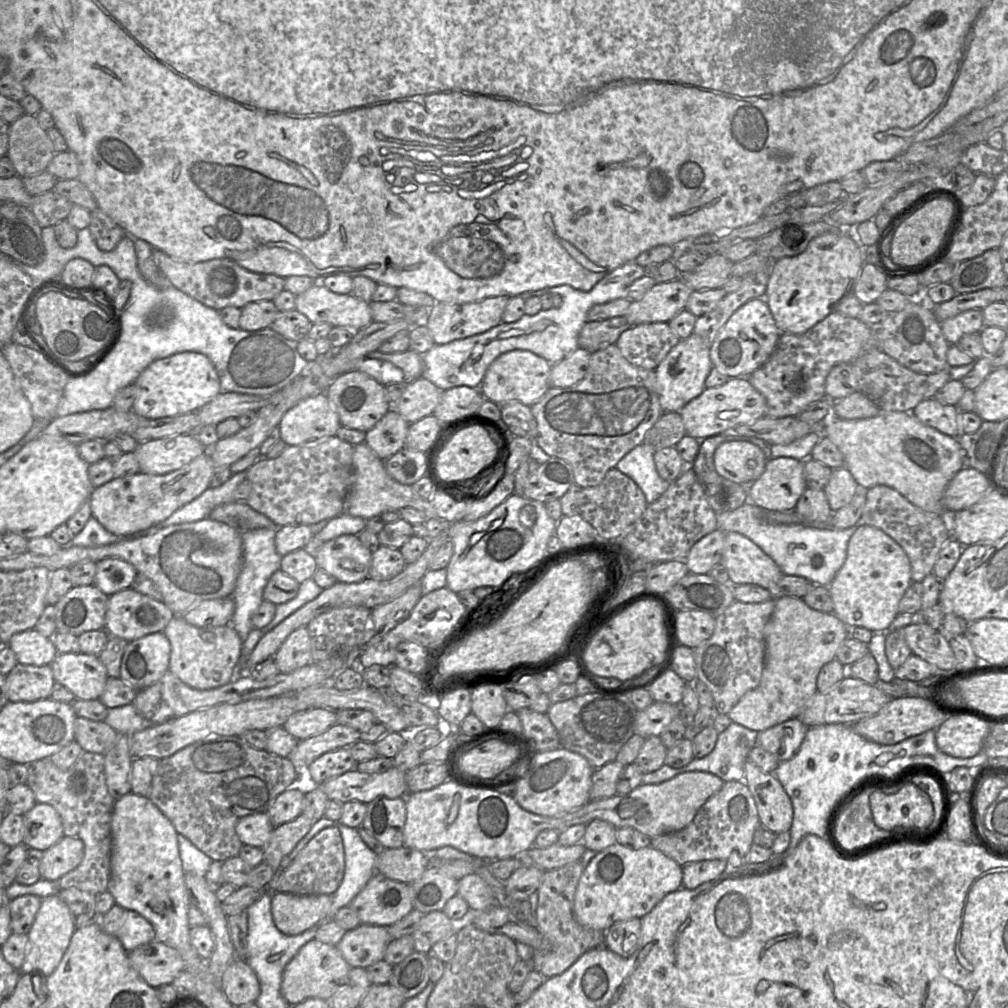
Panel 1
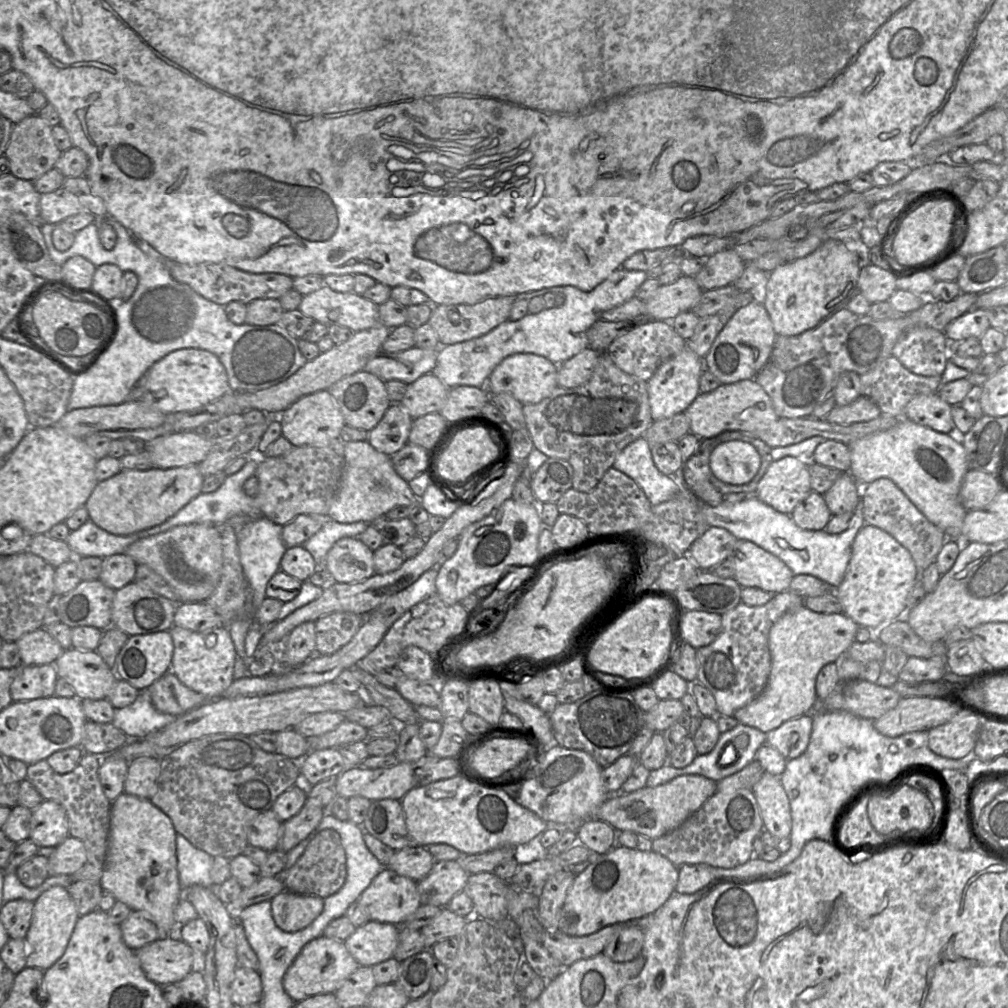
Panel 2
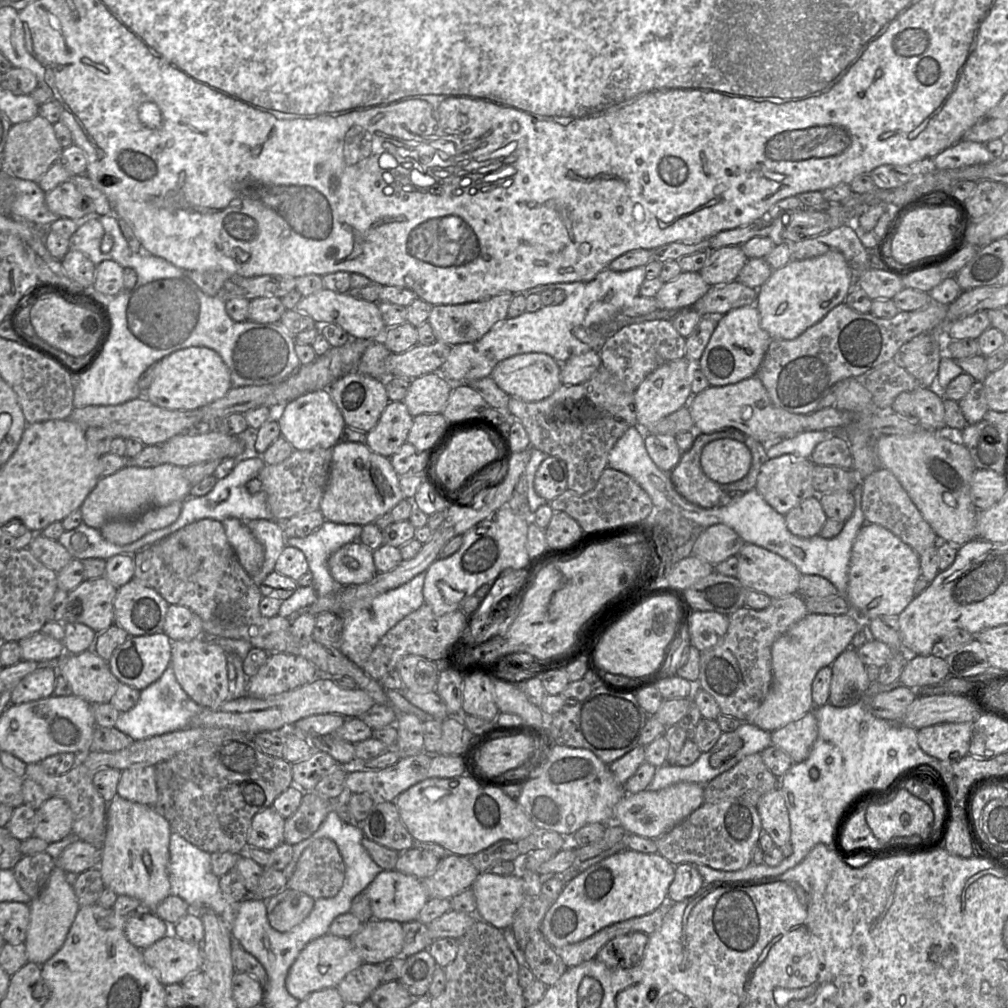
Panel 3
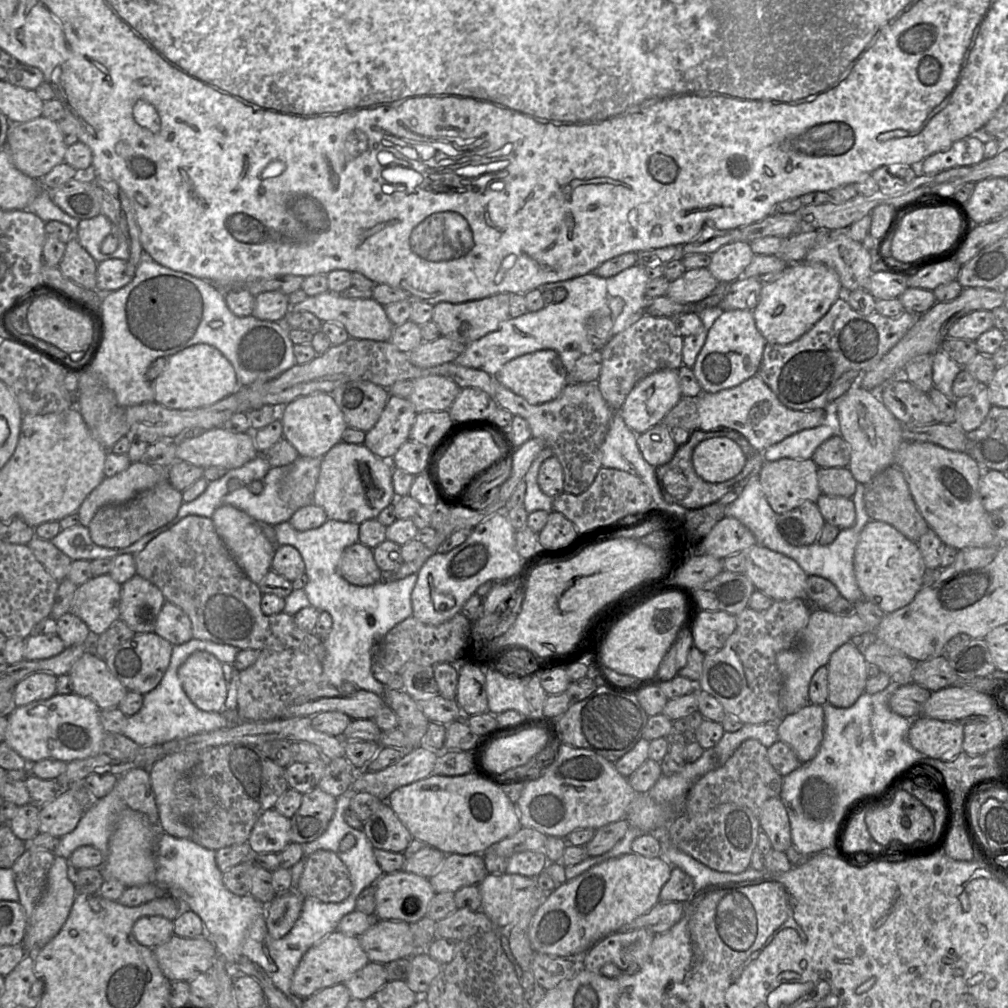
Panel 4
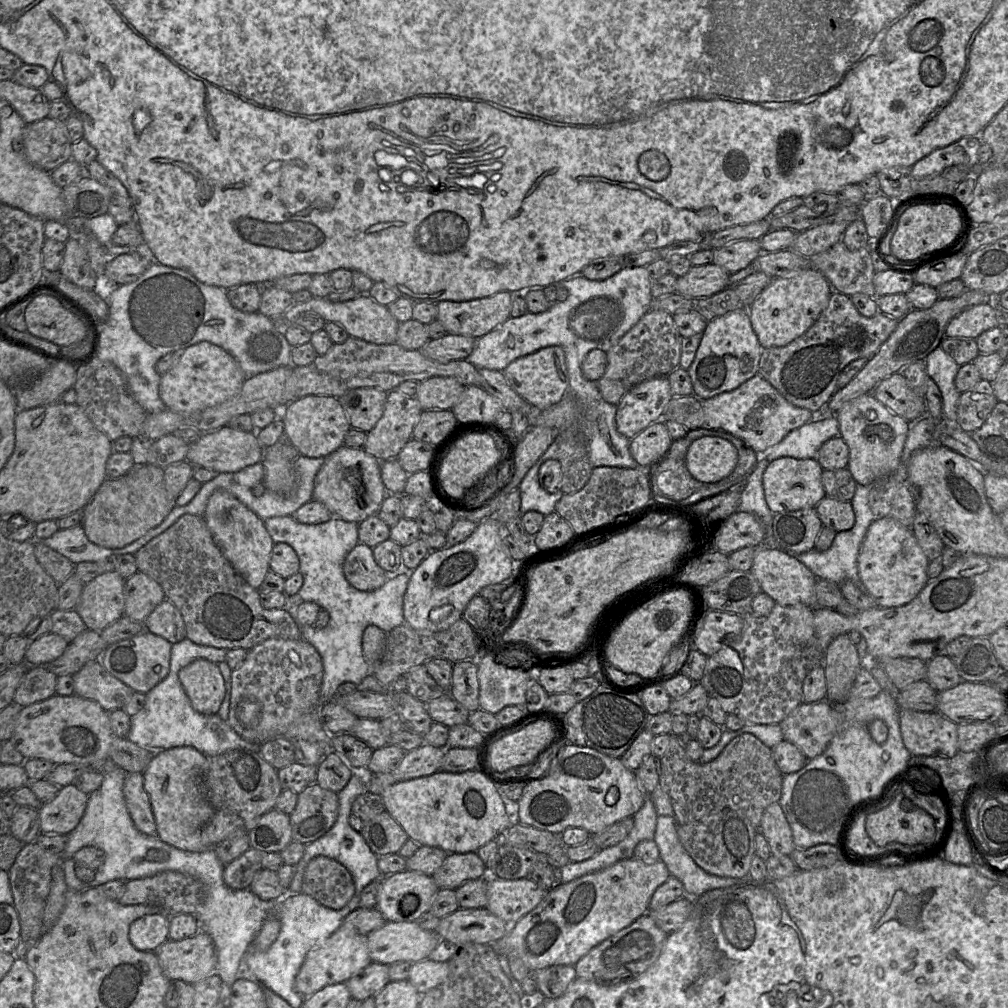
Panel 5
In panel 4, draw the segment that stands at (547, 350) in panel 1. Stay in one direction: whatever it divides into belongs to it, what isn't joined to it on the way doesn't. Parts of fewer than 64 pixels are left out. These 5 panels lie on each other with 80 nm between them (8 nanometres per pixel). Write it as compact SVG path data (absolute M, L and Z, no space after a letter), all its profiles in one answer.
M634 265L609 278L589 273L542 284L537 288L542 293L547 289L564 288L568 292L567 298L560 303L546 305L539 311L510 317L497 330L466 345L454 362L497 376L507 362L517 357L540 350L554 350L559 354L570 380L575 363L581 356L602 350L615 335L645 316L641 315L641 308L649 280L644 267Z

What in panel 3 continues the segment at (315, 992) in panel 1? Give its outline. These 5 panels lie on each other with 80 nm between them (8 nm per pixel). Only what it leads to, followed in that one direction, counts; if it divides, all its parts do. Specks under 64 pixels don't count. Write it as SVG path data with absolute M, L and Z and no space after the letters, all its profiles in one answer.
M325 934L309 942L289 969L285 980L287 991L298 1001L311 993L337 987L340 981L363 963L350 938Z

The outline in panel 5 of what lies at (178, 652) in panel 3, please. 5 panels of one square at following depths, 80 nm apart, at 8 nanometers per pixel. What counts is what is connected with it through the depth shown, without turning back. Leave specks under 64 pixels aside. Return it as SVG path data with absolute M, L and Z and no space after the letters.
M197 659L183 667L178 676L197 712L205 715L217 714L225 697L226 686L216 663Z

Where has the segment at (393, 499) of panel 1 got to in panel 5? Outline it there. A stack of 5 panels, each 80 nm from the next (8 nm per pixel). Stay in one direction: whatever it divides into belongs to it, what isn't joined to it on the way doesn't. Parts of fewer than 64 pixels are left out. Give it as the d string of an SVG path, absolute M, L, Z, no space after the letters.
M343 445L325 458L314 480L313 499L322 503L335 517L361 523L378 513L388 494L381 478L380 463L363 448Z

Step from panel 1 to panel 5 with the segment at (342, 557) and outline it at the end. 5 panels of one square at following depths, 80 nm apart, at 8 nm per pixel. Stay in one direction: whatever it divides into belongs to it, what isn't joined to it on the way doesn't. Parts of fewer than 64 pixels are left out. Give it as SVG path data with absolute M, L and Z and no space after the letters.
M359 542L345 557L343 572L357 590L374 591L388 580L388 573L375 561L373 548Z

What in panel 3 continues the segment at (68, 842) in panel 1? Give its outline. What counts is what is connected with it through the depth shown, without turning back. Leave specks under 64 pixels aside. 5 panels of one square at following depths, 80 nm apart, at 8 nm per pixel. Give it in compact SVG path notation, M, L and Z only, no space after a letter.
M79 839L67 846L55 859L55 866L65 872L73 872L78 875L88 869L98 867L100 854L101 849Z

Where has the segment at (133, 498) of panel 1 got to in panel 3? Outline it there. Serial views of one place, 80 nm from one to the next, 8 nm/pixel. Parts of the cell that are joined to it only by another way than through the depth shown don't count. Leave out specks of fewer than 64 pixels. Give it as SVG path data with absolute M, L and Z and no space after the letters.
M166 463L149 468L128 464L110 476L101 477L80 507L83 523L100 529L111 519L132 519L148 507L184 501L190 497L192 487L185 477L185 468Z

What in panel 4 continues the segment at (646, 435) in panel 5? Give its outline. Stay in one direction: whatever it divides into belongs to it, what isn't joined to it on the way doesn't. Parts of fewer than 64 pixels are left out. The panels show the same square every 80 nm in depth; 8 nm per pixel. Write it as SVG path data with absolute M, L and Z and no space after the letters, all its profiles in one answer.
M657 424L637 435L637 445L644 459L654 467L670 462L678 448L670 429L663 424Z

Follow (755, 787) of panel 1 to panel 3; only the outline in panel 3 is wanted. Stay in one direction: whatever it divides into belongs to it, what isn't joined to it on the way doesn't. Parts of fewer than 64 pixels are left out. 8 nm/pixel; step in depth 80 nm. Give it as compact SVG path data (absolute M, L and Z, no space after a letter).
M780 788L761 797L756 805L762 831L769 834L776 847L790 843L790 820Z

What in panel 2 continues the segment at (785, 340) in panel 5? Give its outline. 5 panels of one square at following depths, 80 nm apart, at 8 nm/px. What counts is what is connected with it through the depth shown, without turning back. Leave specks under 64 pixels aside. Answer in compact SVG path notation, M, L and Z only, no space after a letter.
M829 239L824 241L811 254L783 262L768 274L764 287L764 302L773 328L777 335L799 335L825 319L832 312L844 308L849 298L857 291L857 281L861 269L861 259L854 250L839 240Z

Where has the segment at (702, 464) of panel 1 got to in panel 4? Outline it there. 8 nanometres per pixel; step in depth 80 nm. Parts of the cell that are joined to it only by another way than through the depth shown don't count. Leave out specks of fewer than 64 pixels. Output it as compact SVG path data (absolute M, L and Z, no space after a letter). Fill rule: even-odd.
M719 428L713 431L702 431L700 429L696 429L691 431L690 438L687 443L677 448L675 455L670 462L655 468L659 486L665 501L693 510L715 502L720 502L724 506L734 502L741 495L748 481L753 476L759 475L764 463L765 461L762 452L757 451L739 432L728 428ZM713 437L726 437L733 440L741 447L746 457L746 464L742 471L735 477L720 483L709 483L704 481L697 475L692 464L692 454L695 447L701 441Z

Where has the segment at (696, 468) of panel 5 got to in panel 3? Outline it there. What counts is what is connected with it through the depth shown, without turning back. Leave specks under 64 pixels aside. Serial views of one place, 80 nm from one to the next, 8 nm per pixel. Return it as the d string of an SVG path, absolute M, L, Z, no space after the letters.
M729 438L705 445L700 458L703 472L719 484L742 479L749 472L751 462L752 454L747 445Z

